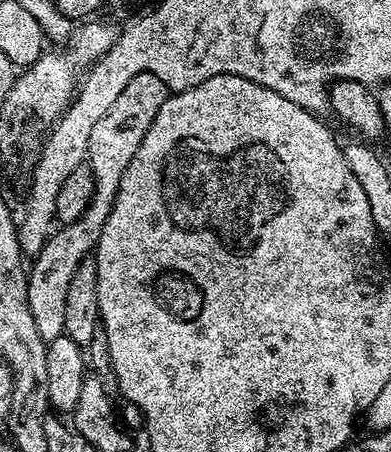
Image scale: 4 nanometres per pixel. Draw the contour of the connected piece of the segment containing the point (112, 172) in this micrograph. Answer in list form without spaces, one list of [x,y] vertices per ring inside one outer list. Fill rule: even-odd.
[[[142,72],[122,88],[122,93],[118,95],[118,100],[114,100],[110,112],[94,124],[94,129],[90,131],[90,140],[88,141],[88,157],[86,164],[92,169],[94,176],[94,196],[90,196],[90,204],[86,206],[86,212],[74,220],[74,224],[69,226],[60,226],[48,238],[48,243],[42,248],[42,252],[31,259],[30,269],[28,270],[28,303],[30,304],[30,316],[34,318],[34,325],[38,330],[38,336],[42,336],[45,344],[53,342],[59,334],[64,333],[66,324],[66,291],[70,288],[70,279],[74,277],[74,272],[78,272],[78,264],[82,264],[84,258],[89,257],[95,251],[98,240],[102,236],[102,228],[106,228],[106,220],[114,208],[114,200],[118,196],[118,184],[122,184],[122,176],[134,160],[134,152],[138,152],[138,144],[142,144],[142,136],[154,124],[154,116],[158,116],[158,108],[166,104],[170,96],[170,91],[158,76],[150,72]]]

